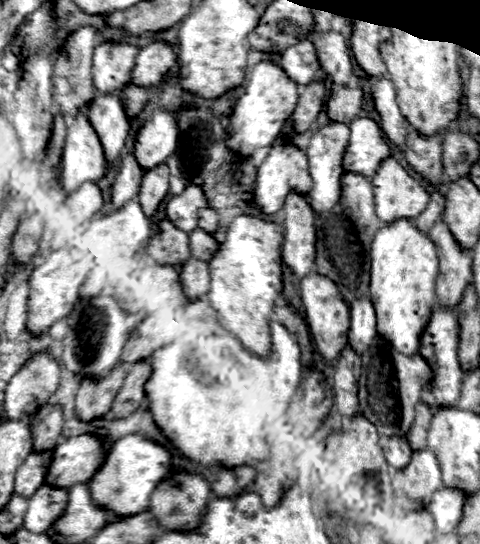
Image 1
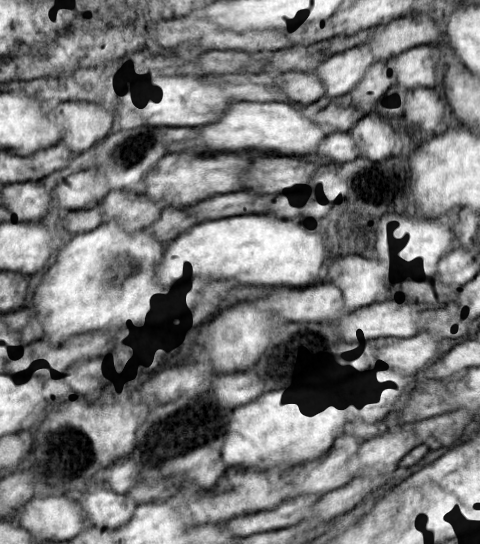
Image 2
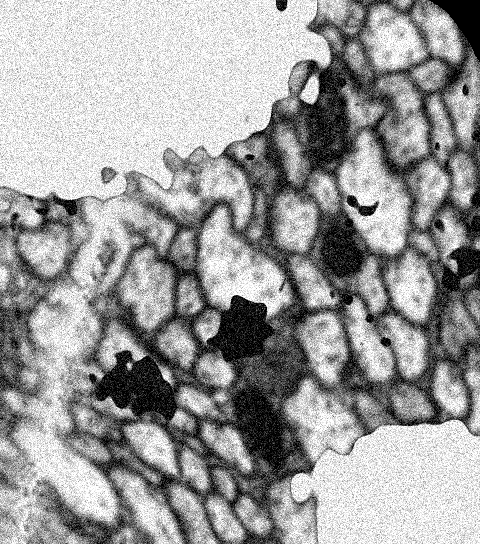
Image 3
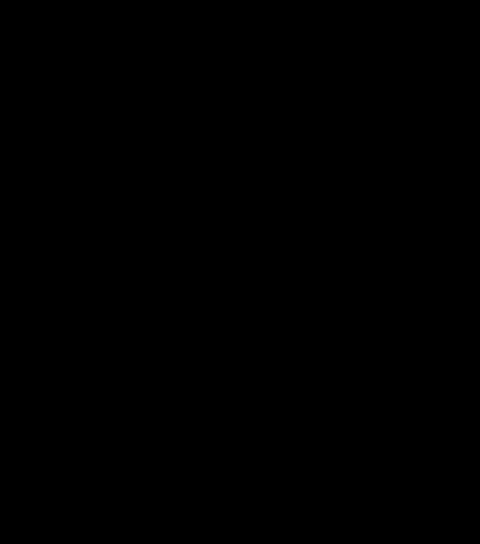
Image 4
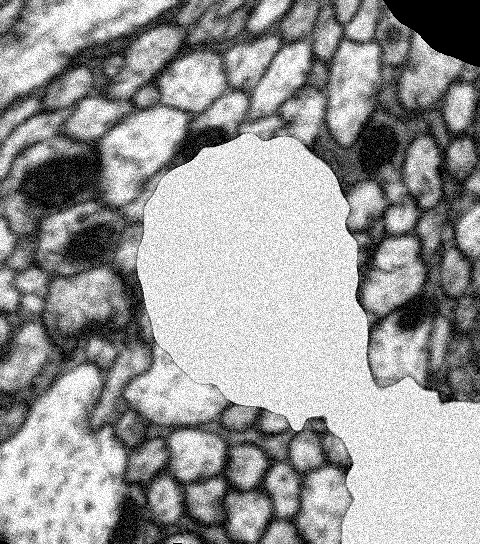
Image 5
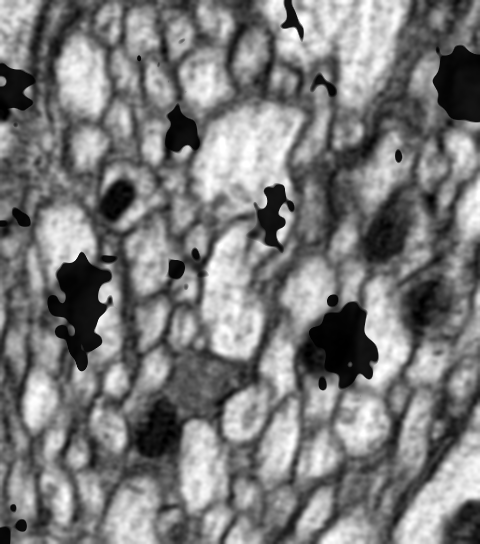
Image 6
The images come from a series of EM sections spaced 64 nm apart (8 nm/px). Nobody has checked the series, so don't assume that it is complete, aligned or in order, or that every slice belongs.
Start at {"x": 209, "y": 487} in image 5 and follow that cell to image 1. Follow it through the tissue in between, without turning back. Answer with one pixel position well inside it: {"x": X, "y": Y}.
{"x": 74, "y": 529}

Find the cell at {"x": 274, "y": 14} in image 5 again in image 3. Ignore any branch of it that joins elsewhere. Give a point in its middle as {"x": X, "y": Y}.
{"x": 450, "y": 394}

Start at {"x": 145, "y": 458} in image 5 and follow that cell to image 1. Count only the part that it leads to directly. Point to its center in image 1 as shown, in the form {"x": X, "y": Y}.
{"x": 179, "y": 500}

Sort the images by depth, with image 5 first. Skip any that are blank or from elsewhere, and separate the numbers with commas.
5, 6, 3, 2, 1

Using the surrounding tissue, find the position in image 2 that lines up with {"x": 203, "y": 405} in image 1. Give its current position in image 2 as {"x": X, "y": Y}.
{"x": 73, "y": 281}

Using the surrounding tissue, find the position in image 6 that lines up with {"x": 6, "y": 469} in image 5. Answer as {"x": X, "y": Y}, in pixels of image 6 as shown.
{"x": 395, "y": 7}

